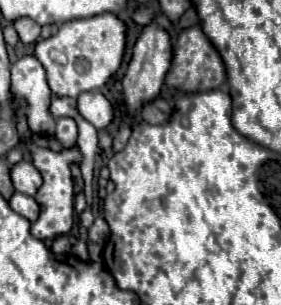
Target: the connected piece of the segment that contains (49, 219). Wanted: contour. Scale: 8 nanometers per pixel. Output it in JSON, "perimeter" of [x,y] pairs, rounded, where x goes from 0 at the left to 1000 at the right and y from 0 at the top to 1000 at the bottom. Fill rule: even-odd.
{"perimeter":[[[75,377],[60,384],[60,430],[96,449],[96,489],[117,515],[117,541],[132,548],[132,561],[153,574],[153,607],[139,613],[132,639],[125,639],[125,659],[139,666],[146,679],[146,705],[139,718],[117,731],[110,744],[110,764],[160,790],[160,784],[196,784],[210,770],[231,770],[253,757],[260,744],[260,659],[267,659],[267,620],[260,620],[260,574],[253,574],[253,541],[288,541],[295,528],[295,508],[281,495],[274,475],[260,482],[224,482],[217,495],[181,495],[167,482],[139,482],[125,462],[110,462],[110,449],[125,443],[103,416],[96,416],[96,384]]]}

